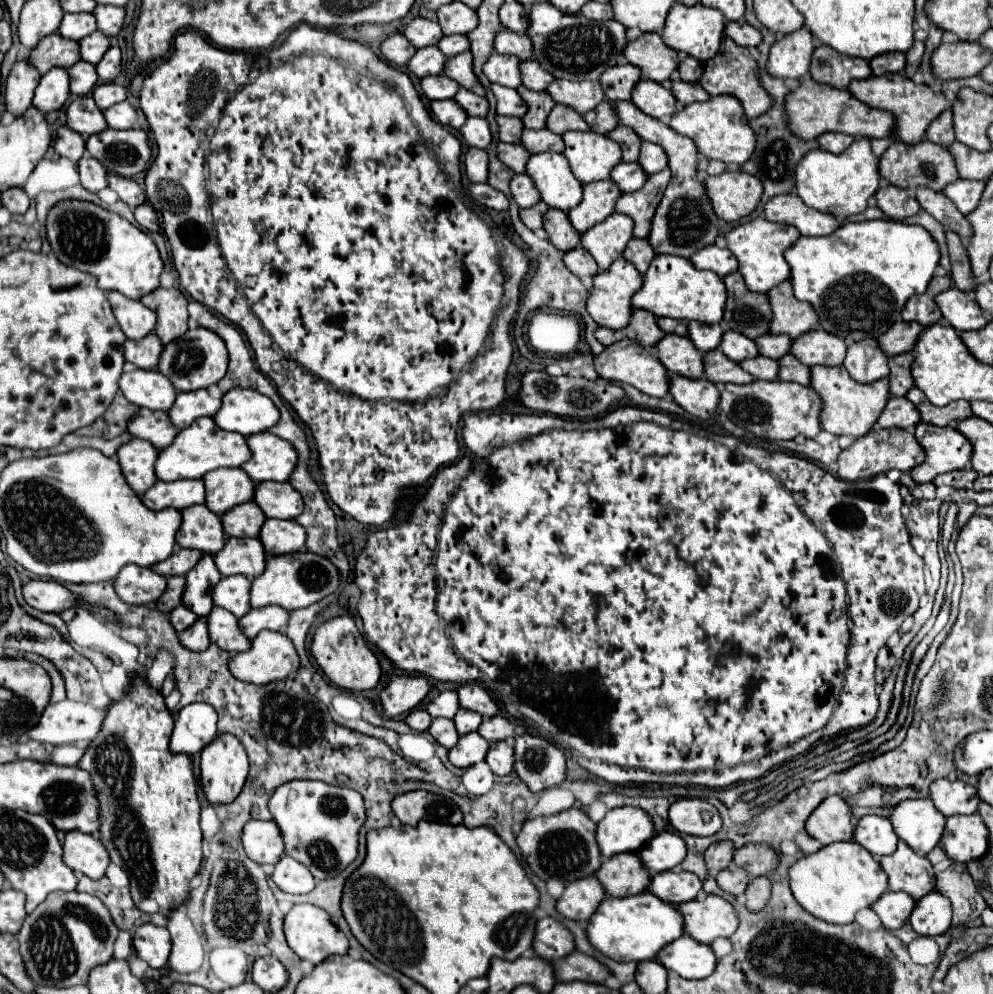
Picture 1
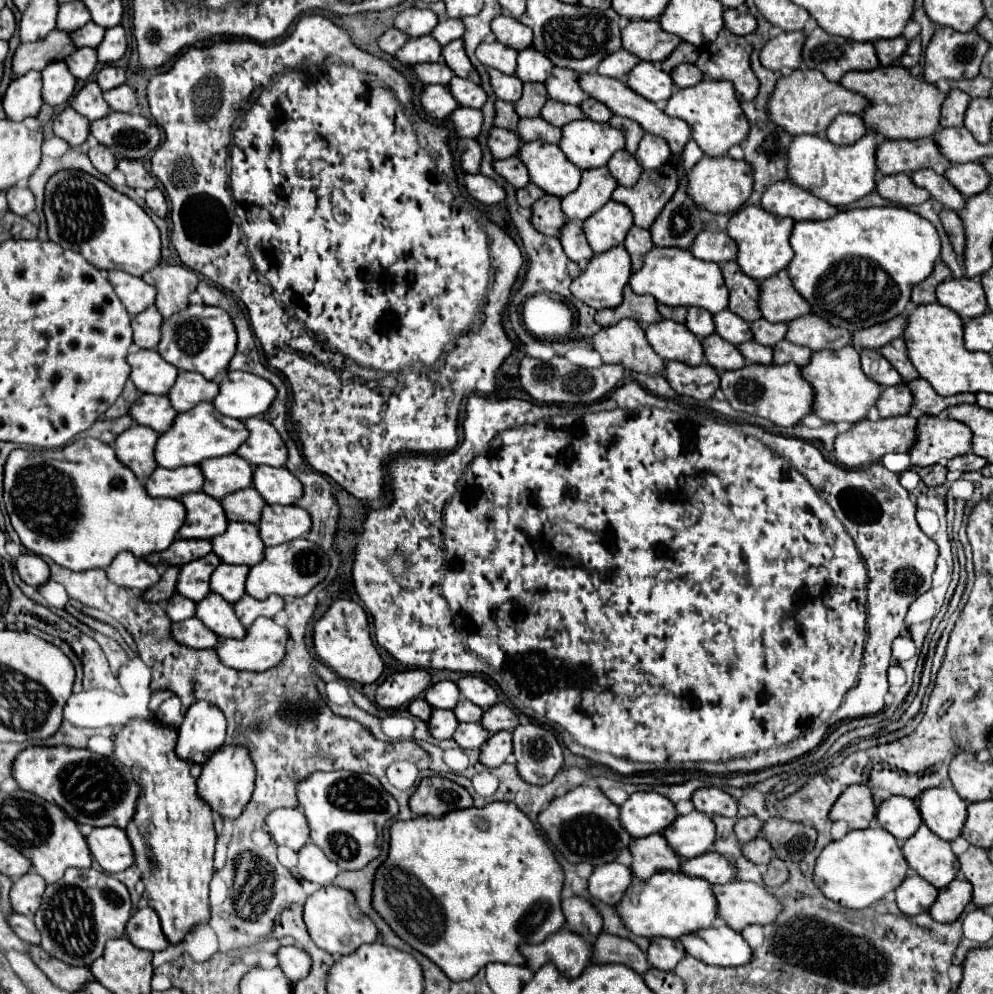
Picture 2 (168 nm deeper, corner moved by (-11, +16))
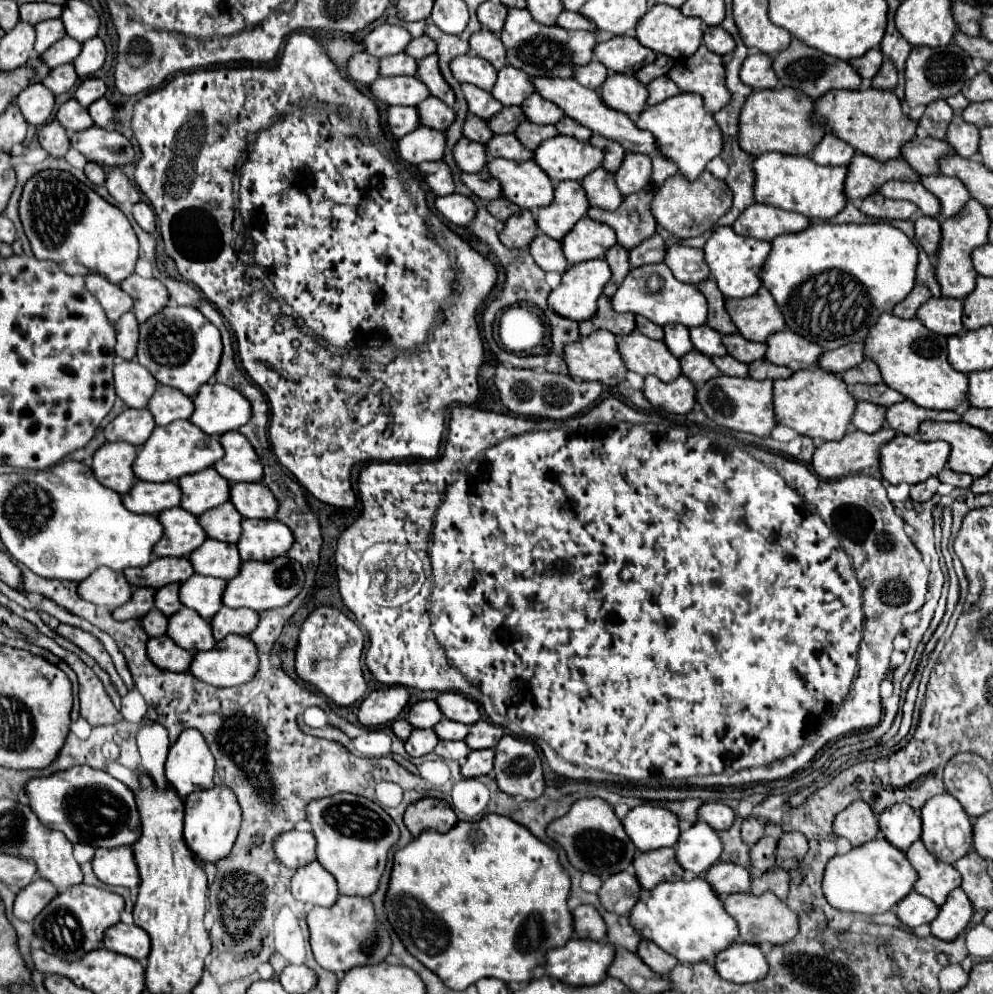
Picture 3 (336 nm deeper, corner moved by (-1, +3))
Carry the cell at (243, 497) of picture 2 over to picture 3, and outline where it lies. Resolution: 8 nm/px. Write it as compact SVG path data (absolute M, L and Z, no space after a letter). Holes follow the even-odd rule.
M231 501L213 507L211 511L199 515L199 525L207 533L209 539L217 539L223 543L237 543L241 537L241 519L239 511Z

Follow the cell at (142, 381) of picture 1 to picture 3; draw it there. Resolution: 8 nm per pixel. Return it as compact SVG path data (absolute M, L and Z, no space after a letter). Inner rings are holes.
M119 361L113 367L113 375L117 397L123 399L127 407L135 409L147 407L147 401L155 391L157 383L153 381L151 373L143 369L143 365L139 365L137 361Z

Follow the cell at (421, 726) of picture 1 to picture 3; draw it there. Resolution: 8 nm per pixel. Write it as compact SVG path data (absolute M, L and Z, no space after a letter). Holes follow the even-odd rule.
M397 719L393 725L391 725L391 731L401 739L401 741L407 741L407 737L411 735L413 727L405 721L405 719Z

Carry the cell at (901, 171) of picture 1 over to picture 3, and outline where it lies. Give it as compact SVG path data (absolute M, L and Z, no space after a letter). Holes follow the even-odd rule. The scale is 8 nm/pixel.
M855 155L847 169L849 171L845 181L845 193L849 201L865 199L867 195L877 193L879 187L891 179L905 179L905 181L921 179L901 157L881 163L867 155Z

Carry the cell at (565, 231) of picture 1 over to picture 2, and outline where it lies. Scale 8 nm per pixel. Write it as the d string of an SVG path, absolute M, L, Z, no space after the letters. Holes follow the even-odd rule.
M545 194L537 204L533 204L533 226L547 234L557 236L561 232L561 224L565 224L565 214L561 212L561 198Z

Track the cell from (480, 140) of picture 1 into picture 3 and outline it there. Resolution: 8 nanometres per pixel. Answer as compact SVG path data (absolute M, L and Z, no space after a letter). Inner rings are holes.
M419 127L397 141L397 153L403 161L419 165L423 161L439 161L445 149L443 131Z

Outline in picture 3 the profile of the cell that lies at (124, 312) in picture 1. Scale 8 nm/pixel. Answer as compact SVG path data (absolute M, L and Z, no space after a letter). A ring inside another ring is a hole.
M87 275L85 277L85 287L87 291L101 303L107 321L113 325L123 313L133 309L133 299L123 293L123 289L111 281L107 281L101 275Z

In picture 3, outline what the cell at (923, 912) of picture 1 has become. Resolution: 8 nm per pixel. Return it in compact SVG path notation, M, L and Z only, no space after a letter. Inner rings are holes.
M955 889L949 893L945 905L939 909L937 919L931 923L931 931L941 941L955 941L969 925L973 917L973 905L963 893L963 889Z

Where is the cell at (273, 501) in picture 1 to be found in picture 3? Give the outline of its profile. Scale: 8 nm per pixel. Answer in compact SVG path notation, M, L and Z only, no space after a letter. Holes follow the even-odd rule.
M233 483L229 489L229 501L245 519L273 519L279 503L273 493L259 483Z

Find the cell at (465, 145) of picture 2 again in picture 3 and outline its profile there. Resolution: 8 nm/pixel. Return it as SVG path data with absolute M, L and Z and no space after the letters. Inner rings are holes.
M431 161L431 163L421 163L417 165L417 171L425 177L425 183L429 185L429 189L437 195L449 195L453 193L453 179L451 179L451 171L443 161Z

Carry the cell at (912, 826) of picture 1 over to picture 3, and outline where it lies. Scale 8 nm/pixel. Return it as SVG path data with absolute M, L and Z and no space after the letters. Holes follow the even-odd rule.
M943 793L943 795L935 795L933 799L929 799L925 803L925 807L921 809L921 821L923 821L921 841L937 859L953 865L959 857L963 857L971 851L971 847L973 847L973 823L971 823L971 817L965 813L961 803L953 795Z

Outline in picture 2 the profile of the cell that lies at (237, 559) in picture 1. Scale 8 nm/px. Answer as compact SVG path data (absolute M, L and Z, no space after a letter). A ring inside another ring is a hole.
M229 522L227 532L215 536L213 552L225 564L245 564L253 566L263 560L265 544L261 536L257 536L257 526L249 522Z

